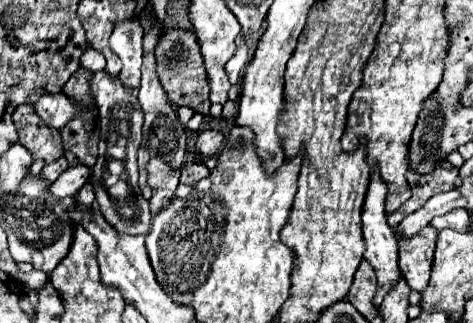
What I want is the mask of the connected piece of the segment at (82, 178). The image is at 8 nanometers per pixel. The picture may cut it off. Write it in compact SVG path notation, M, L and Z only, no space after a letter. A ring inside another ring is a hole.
M79 164L73 168L67 168L53 184L51 184L51 194L55 194L57 198L65 198L65 196L75 196L91 178L91 168Z

